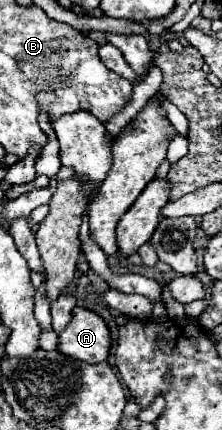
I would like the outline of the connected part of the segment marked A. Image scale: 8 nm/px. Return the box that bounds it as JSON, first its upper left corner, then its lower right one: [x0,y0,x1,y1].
[58,307,110,363]

